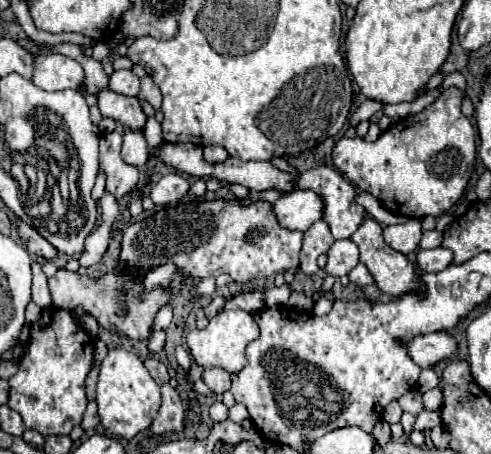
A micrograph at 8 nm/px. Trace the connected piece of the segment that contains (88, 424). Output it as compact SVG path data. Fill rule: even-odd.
M92 400L92 402L88 402L88 408L86 408L86 412L84 412L84 418L82 418L80 426L82 426L84 430L92 430L92 428L98 426L98 422L100 422L100 418L98 418L98 412L96 412L96 402Z

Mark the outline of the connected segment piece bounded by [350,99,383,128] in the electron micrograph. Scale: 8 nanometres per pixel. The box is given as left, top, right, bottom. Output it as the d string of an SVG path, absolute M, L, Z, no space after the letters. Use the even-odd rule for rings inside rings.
M366 99L355 111L350 119L350 126L355 128L361 121L369 120L370 117L381 110L383 104L374 100Z

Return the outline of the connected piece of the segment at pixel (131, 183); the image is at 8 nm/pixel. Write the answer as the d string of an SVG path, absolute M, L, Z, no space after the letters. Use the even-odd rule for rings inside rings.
M110 132L100 138L100 170L106 172L106 190L116 198L132 192L138 184L138 168L120 158L122 134Z

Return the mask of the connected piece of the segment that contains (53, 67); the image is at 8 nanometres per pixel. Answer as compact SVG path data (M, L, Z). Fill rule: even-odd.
M48 54L34 58L34 78L32 82L44 90L78 90L84 82L84 70L80 64L62 54Z

